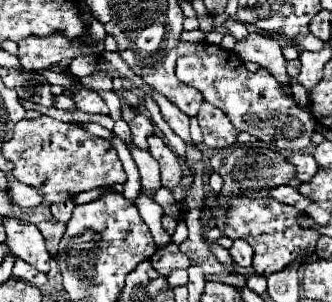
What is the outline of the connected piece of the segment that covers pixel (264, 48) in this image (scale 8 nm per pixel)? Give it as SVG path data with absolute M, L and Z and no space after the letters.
M249 34L247 38L239 40L233 50L243 62L257 62L261 68L269 70L277 82L285 88L291 96L291 78L285 72L287 60L281 54L281 44L275 38L263 34Z

